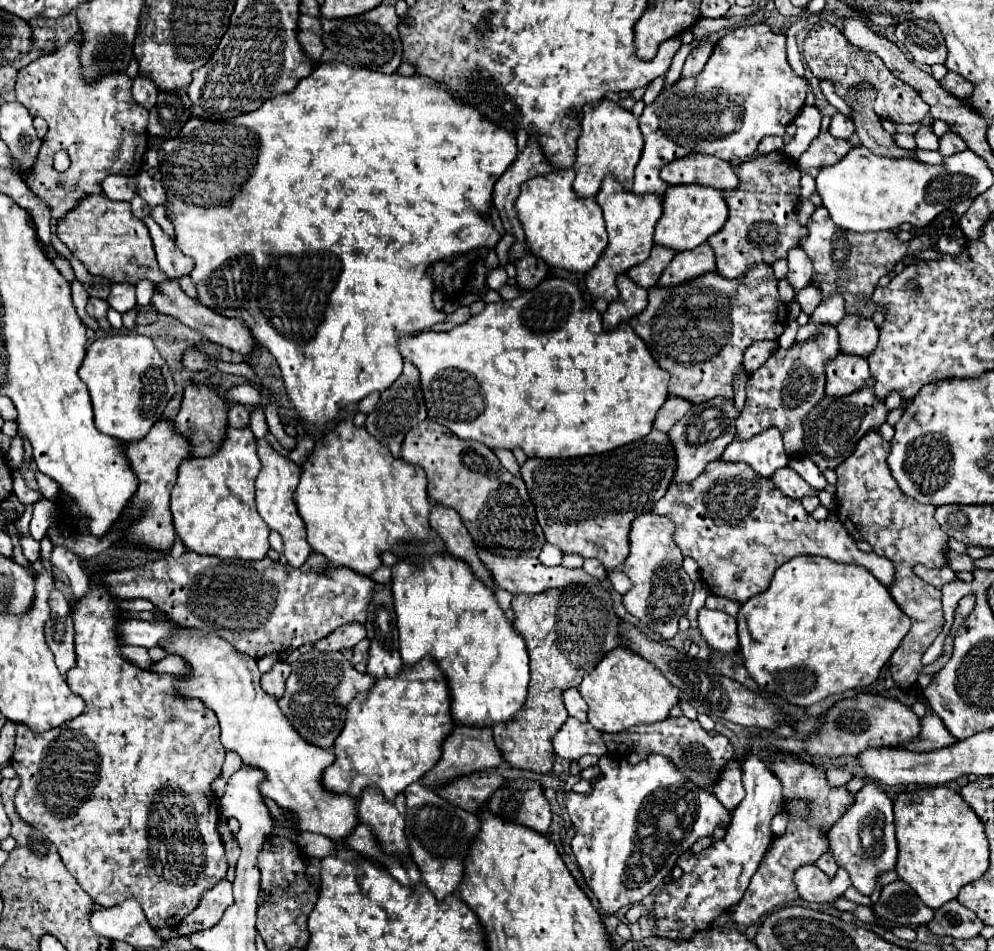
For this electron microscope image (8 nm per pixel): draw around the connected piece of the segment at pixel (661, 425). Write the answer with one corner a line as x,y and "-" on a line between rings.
671,396
657,412
657,418
655,418
655,430
659,432
669,432
671,426
675,422
679,422
679,418
683,418
687,412
689,412
691,404
687,404
685,400
679,400
675,396

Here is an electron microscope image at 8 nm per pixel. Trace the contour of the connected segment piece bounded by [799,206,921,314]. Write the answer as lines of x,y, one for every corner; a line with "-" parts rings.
819,206
809,224
807,224
809,236
801,240
801,248
813,262
813,284
821,290
823,300
831,298
833,294
843,296
845,300
845,312
847,314
857,314
857,312
867,312
871,304
857,304
857,298
869,298
871,292
877,286
877,280
885,276
887,272
893,270
893,266
907,254
921,252
921,248
911,240
911,242
901,242
895,232
867,232
867,234
857,234
857,232
847,232
843,228
837,228
835,222
829,220
827,208

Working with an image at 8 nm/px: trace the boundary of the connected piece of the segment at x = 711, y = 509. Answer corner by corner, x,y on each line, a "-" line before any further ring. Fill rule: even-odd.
711,462
691,484
669,488
667,494
655,502
653,512
673,520
677,546
683,556
691,556
699,564
701,580
711,594
739,604
763,592
777,566
795,556
823,556
843,564
857,564
885,586
893,580
893,564
875,552
861,552
837,516
829,514
817,522
801,508
799,500
783,496
769,478
761,478
743,462

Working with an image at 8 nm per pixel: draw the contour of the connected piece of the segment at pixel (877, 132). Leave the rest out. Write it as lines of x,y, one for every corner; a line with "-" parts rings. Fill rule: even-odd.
863,96
863,100
857,100
849,104
853,110
853,122
857,128
857,136
865,148
879,156
889,156
889,158
911,158
917,160
915,150
903,150
895,144
893,134
885,132
881,126
881,120
875,116
871,108
871,96

